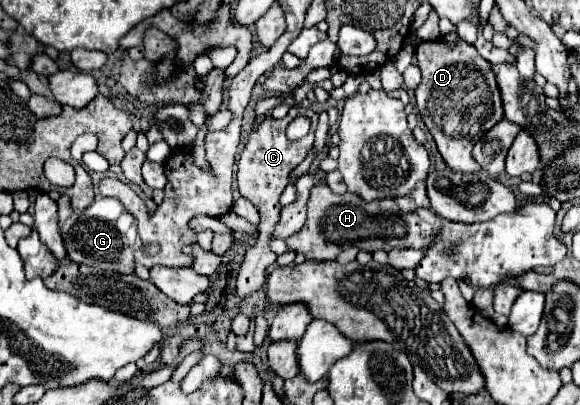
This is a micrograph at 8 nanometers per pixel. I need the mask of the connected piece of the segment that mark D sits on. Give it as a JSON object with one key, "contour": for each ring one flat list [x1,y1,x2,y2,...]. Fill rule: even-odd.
{"contour":[[442,38,422,42,416,48,416,60,422,70,422,82,416,88,416,106,436,142,440,156,454,172,480,170,480,164,472,158,472,148,482,134,490,130,490,126,504,118,492,64,464,40,458,40,454,48,448,48]]}

